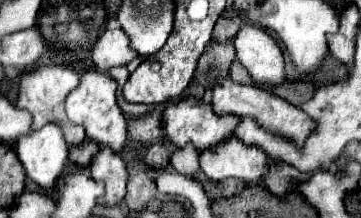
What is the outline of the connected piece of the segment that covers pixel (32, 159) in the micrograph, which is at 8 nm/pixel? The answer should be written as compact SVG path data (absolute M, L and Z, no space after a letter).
M46 124L16 142L16 154L26 176L46 192L56 188L56 180L66 172L70 148L60 126Z

